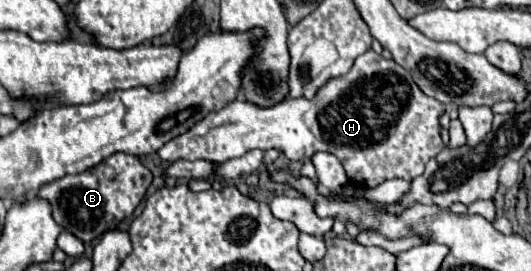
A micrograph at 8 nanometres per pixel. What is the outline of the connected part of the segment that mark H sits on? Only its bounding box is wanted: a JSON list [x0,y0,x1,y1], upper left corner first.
[158,49,446,187]

